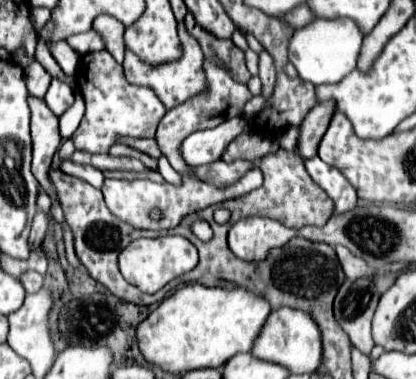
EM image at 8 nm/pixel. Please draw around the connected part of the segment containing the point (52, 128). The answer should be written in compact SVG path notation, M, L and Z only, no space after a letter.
M27 97L31 107L31 137L33 137L33 165L31 171L37 181L45 187L45 191L53 197L55 189L49 181L49 167L53 163L53 155L61 145L59 121L49 111L47 103L39 97Z

